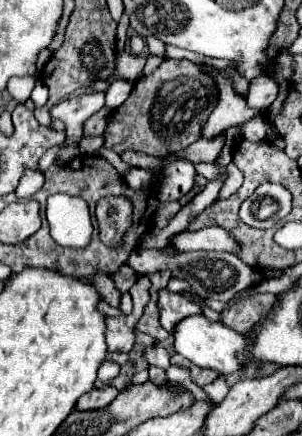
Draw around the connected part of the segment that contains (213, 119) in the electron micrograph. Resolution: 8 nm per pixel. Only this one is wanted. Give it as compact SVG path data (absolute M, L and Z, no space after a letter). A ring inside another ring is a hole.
M205 69L203 73L207 73L215 81L219 89L219 101L201 129L201 139L213 139L233 125L241 125L247 119L261 115L261 111L253 111L247 107L245 99L233 89L233 81L229 77L225 77L223 73L205 71Z

